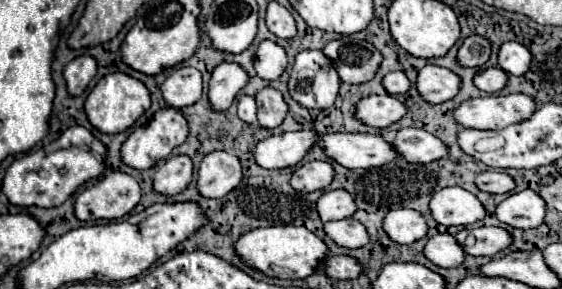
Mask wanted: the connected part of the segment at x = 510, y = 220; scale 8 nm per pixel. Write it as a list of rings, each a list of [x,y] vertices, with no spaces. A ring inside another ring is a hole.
[[[531,189],[509,195],[495,209],[495,217],[515,229],[539,227],[545,217],[545,201]]]

